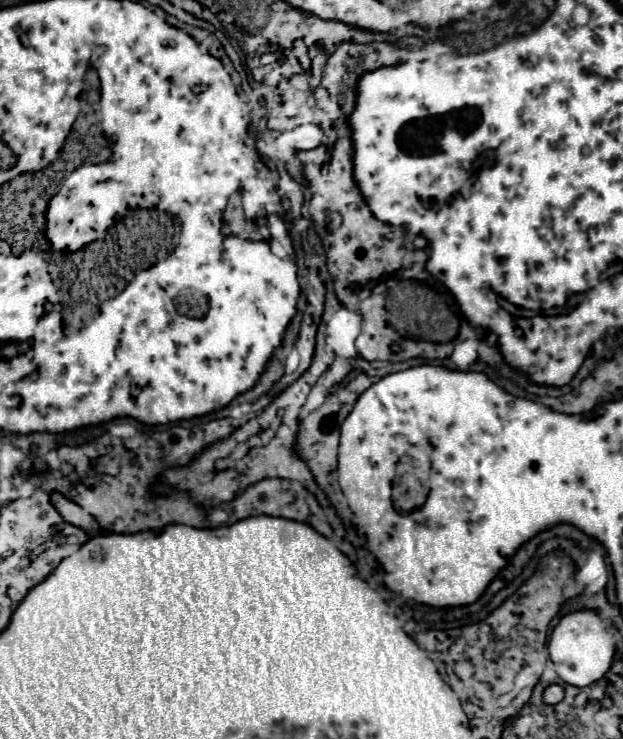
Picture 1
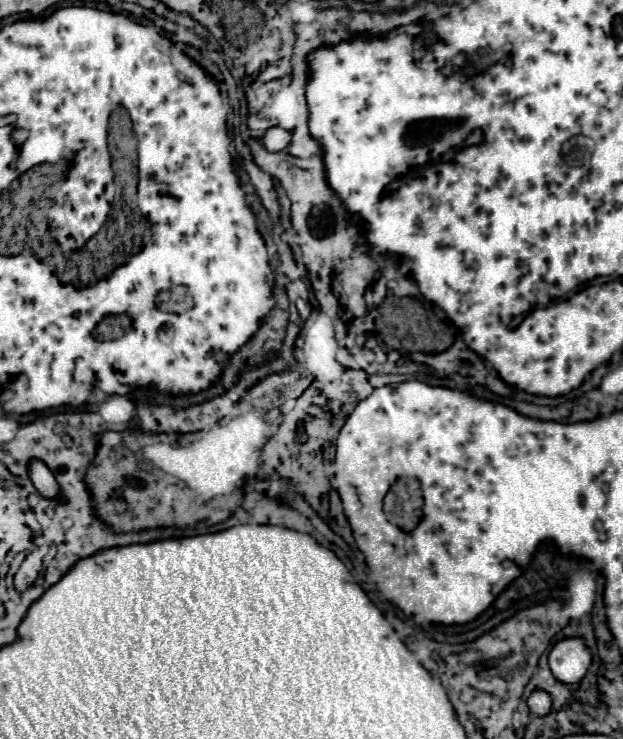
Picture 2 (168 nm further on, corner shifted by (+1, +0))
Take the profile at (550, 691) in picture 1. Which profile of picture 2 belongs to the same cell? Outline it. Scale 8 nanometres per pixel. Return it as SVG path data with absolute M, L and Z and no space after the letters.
M534 690L526 700L528 710L534 712L536 716L546 716L550 712L550 704L552 704L550 694L544 692L544 690Z

